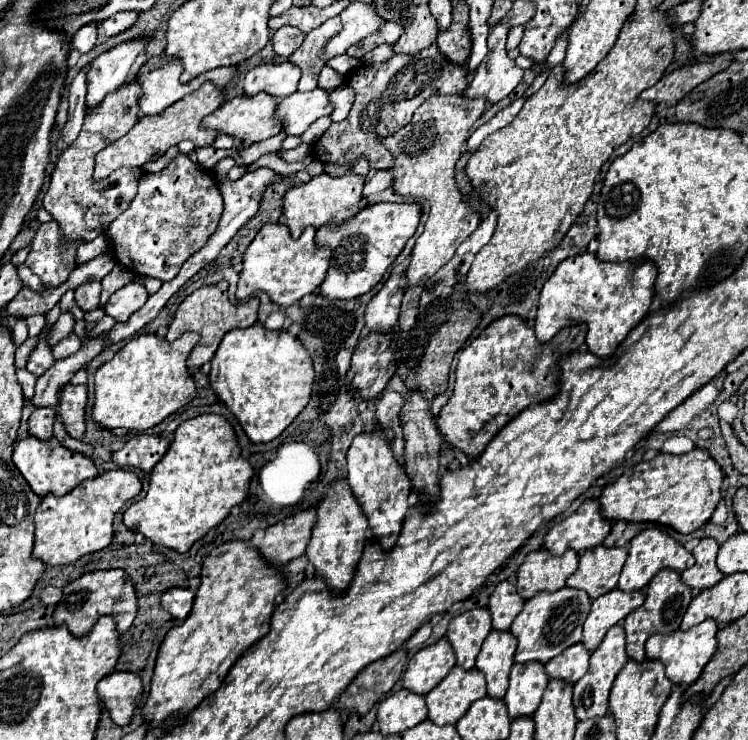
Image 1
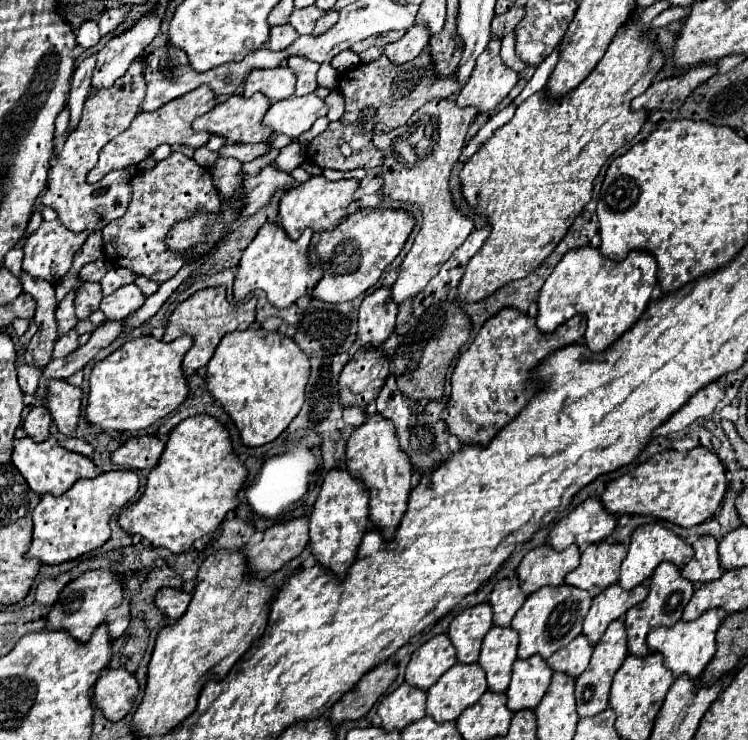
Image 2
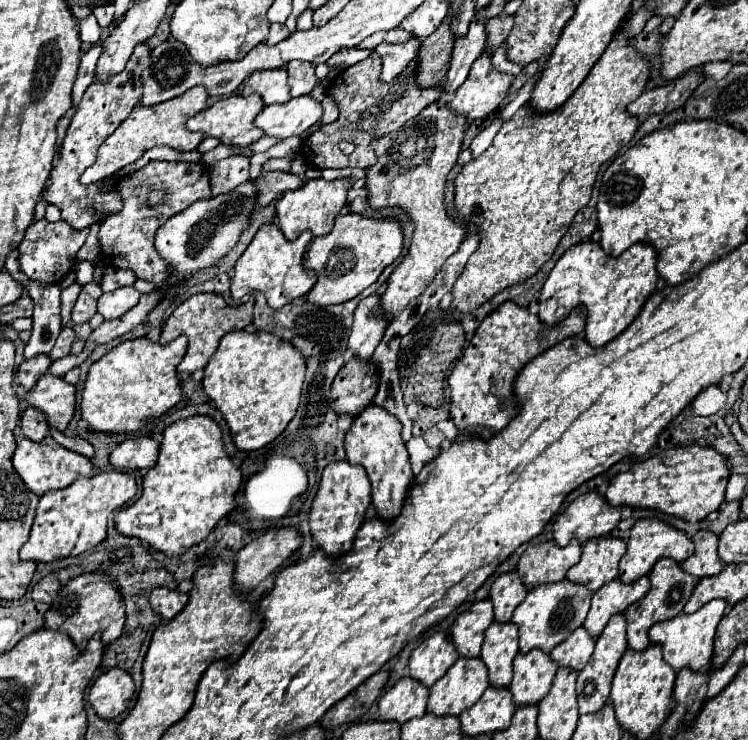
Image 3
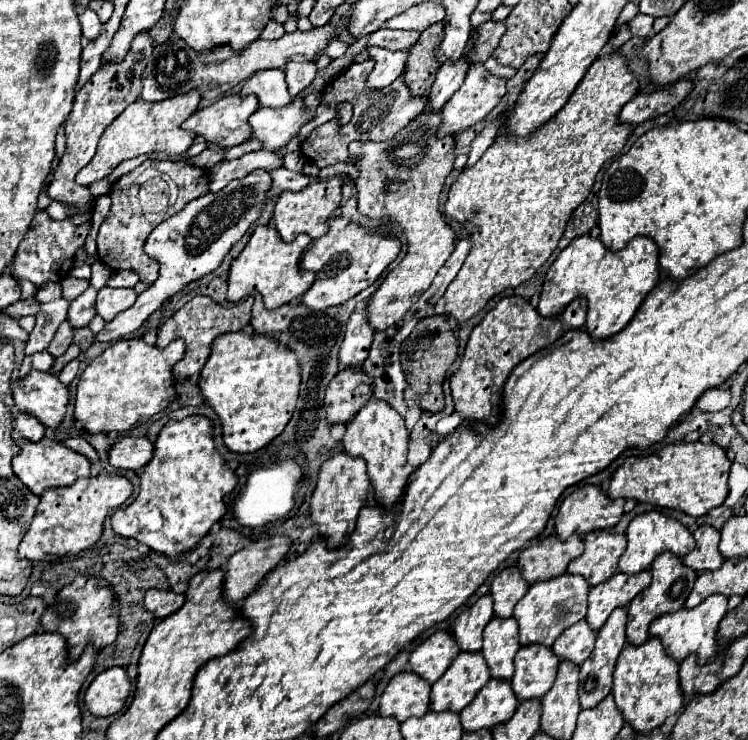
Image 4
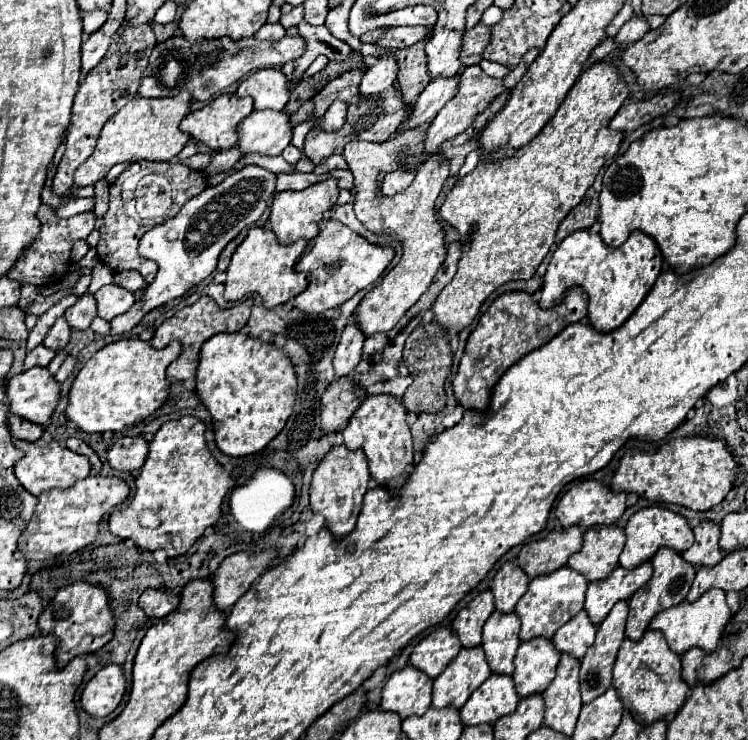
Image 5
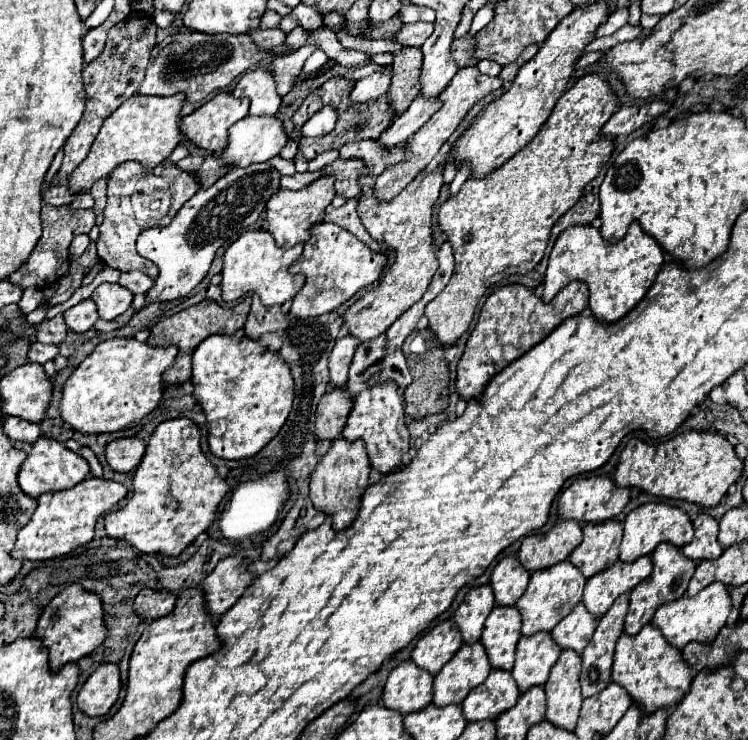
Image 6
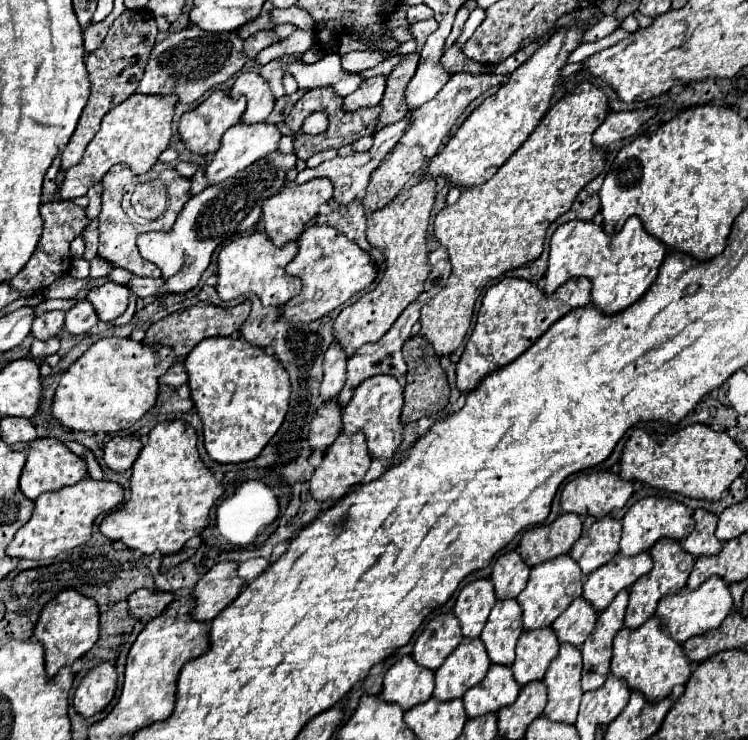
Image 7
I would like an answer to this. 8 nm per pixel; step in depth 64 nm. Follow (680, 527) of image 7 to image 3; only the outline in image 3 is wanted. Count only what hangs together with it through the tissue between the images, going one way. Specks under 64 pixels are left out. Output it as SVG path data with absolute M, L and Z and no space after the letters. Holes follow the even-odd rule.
M650 516L650 518L640 518L632 528L630 528L630 538L628 538L628 550L620 560L620 578L624 582L634 582L640 576L646 576L652 566L656 564L658 558L668 556L674 558L676 562L686 560L694 552L694 542L686 536L686 532L666 524L664 520Z

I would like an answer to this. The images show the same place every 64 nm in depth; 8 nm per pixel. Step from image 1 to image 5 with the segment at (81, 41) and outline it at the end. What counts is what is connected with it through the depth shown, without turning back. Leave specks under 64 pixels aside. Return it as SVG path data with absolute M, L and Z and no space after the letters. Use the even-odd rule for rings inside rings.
M94 10L94 12L90 12L90 14L84 14L84 16L82 16L84 32L86 32L86 34L96 32L96 28L100 28L100 26L104 24L106 16L108 16L108 12L106 12L106 10L104 10L104 12L102 12L102 10Z

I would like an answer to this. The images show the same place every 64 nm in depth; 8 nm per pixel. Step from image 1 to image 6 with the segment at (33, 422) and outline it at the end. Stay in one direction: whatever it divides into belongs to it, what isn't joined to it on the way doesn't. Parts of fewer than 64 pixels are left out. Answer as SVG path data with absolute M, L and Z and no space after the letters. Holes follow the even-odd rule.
M6 416L4 434L14 442L36 442L40 436L40 428L38 428L38 424L32 424L28 420Z

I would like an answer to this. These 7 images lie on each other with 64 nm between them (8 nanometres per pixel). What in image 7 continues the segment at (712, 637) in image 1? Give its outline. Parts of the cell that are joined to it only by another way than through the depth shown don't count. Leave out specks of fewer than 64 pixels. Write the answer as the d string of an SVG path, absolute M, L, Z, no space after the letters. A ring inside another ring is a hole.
M710 576L706 582L702 582L696 590L684 588L676 594L668 594L658 602L658 610L656 616L662 618L662 624L666 624L670 636L684 644L690 636L702 634L710 628L718 628L718 624L724 620L724 616L728 616L728 612L732 610L732 596L730 596L730 588L724 582L724 578L720 576Z

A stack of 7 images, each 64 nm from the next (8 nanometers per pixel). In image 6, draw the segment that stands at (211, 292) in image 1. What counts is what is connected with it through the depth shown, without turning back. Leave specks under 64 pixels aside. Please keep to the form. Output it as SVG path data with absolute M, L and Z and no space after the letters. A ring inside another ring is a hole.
M246 298L244 302L240 302L238 306L234 308L224 308L224 306L218 306L216 302L200 302L200 304L194 304L174 316L168 316L164 320L160 320L158 324L152 326L150 330L150 336L148 336L148 344L152 346L178 346L178 356L176 356L176 362L172 368L168 368L164 374L162 374L162 380L168 384L168 382L174 382L174 384L184 384L190 380L192 376L192 368L190 368L190 356L194 352L194 348L208 336L212 334L234 334L236 330L240 330L246 322L246 316L250 312L250 298Z

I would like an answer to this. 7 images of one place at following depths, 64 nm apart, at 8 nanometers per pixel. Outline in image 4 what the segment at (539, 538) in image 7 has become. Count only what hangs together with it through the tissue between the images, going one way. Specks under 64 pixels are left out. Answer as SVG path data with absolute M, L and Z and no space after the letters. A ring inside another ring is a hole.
M556 534L532 544L520 552L518 568L528 584L536 580L548 580L566 572L566 566L572 558L580 556L582 538L572 534L568 540L560 540Z

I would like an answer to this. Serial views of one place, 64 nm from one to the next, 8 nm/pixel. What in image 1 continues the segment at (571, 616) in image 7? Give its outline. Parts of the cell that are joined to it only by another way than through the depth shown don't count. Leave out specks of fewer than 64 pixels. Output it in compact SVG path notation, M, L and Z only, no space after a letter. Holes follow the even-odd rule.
M578 642L578 644L572 644L570 648L566 648L560 656L554 656L544 666L546 666L546 672L550 678L568 680L570 684L574 684L576 680L580 680L586 674L588 660L590 660L590 652L584 648L582 642Z

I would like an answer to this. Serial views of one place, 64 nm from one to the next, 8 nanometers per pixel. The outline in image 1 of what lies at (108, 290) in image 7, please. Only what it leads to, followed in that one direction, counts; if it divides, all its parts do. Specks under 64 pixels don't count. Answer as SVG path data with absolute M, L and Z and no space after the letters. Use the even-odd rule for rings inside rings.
M132 282L110 296L110 300L104 304L104 312L114 320L122 322L122 320L128 320L132 312L140 310L146 300L148 300L146 288L138 282Z

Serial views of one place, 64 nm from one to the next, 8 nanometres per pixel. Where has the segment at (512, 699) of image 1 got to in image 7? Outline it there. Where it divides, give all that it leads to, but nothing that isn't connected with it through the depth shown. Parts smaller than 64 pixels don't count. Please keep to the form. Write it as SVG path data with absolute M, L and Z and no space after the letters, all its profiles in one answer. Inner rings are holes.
M540 628L536 632L524 630L516 644L516 660L512 664L514 678L520 686L530 680L542 680L550 660L558 654L560 642L552 628Z

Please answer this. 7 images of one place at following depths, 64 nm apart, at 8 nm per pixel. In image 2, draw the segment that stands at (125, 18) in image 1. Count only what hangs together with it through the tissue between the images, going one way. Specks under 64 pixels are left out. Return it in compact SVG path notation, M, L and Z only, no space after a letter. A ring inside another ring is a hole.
M104 10L98 14L98 26L100 26L100 34L108 34L112 32L120 22L124 20L124 16L120 14L120 10Z

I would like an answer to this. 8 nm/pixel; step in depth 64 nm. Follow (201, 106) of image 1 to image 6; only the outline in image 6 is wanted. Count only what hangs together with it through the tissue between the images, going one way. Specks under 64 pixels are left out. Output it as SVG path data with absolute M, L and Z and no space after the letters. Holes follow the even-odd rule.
M134 94L130 96L118 110L114 110L102 124L88 156L84 162L70 174L68 188L72 194L80 194L88 190L96 180L106 178L118 164L126 160L140 162L144 168L154 168L162 160L168 158L168 154L178 146L180 142L180 108L182 108L184 96L174 94L170 98L160 96L142 96Z

